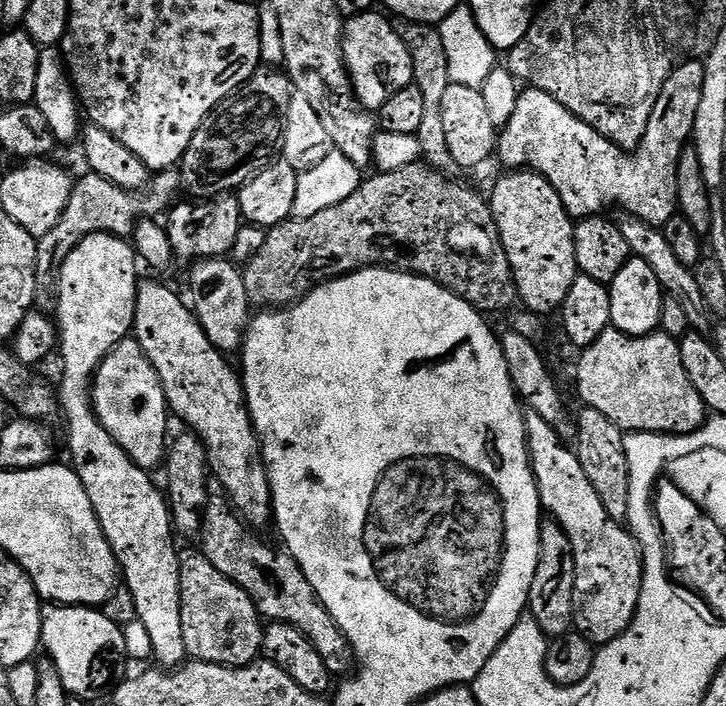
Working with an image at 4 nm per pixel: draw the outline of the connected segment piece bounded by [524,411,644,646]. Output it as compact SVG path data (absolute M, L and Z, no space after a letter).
M525 411L524 425L526 426L526 442L528 443L528 461L532 463L532 473L536 475L536 489L540 495L541 509L566 530L566 534L570 538L570 546L574 550L574 618L572 622L575 631L581 632L594 646L603 646L622 635L632 625L632 619L636 617L638 598L644 577L644 557L640 555L640 546L631 531L621 521L610 518L610 514L606 514L606 506L602 506L602 498L598 498L590 478L586 478L586 470L582 470L582 462L577 458L575 451L560 437L558 430L554 430L554 426L550 426L550 422L546 422L546 418L542 418L542 414L537 412Z

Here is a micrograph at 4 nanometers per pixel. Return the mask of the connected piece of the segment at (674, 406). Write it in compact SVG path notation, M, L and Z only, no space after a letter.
M609 326L602 335L593 342L589 348L583 349L579 353L580 365L576 368L576 392L584 399L583 403L594 410L602 410L602 414L606 414L606 418L610 418L610 422L614 422L618 427L624 429L625 433L630 432L658 432L661 434L686 435L689 432L698 431L703 427L706 421L706 409L702 398L698 398L698 390L694 390L690 378L686 378L686 369L682 367L682 354L680 346L675 336L668 336L659 330L650 333L648 336L627 336L626 333L620 332L617 328Z

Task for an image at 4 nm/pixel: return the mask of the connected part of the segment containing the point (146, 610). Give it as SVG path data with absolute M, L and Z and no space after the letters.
M95 232L82 238L82 242L78 242L74 250L70 250L66 262L62 262L58 299L54 305L54 316L58 321L58 356L64 359L64 373L60 376L60 384L58 383L58 408L62 416L64 412L64 420L68 423L68 452L72 455L70 466L78 474L90 498L90 506L94 506L94 514L114 550L123 583L136 607L135 619L140 620L150 634L155 663L165 670L171 670L185 663L188 656L182 642L180 552L172 541L172 514L168 510L165 493L156 489L155 482L148 477L151 475L139 468L126 454L126 450L122 450L122 446L114 442L106 426L102 426L102 422L96 417L90 395L90 385L97 366L123 340L129 339L136 323L136 264L138 265L138 257L135 247L125 237L112 236L109 232Z

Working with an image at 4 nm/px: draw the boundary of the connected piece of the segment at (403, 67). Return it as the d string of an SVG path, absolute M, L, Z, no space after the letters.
M376 10L367 12L344 25L344 64L352 79L352 89L365 110L380 109L390 94L398 94L402 86L412 83L410 50L406 50L406 42L398 38L395 23L387 15L379 16L378 13Z

